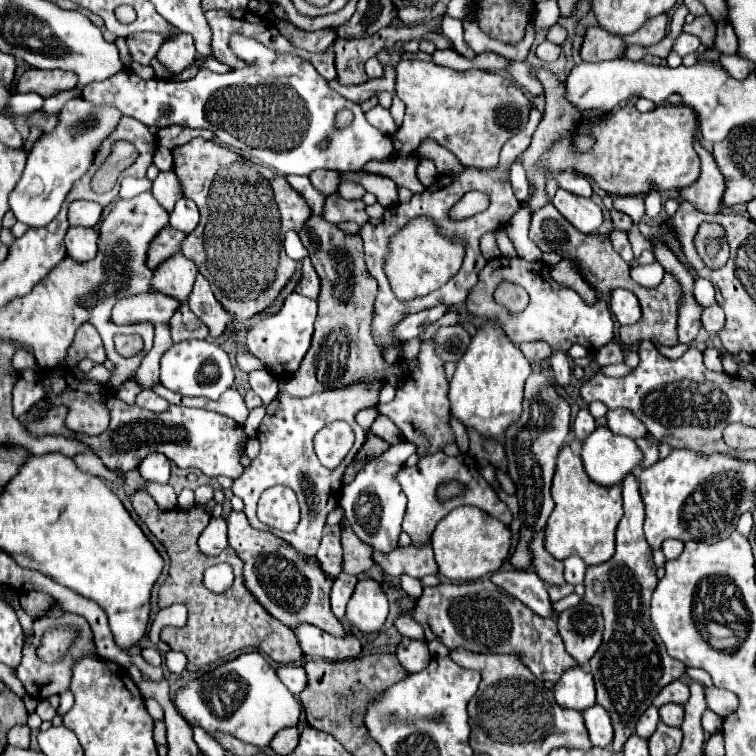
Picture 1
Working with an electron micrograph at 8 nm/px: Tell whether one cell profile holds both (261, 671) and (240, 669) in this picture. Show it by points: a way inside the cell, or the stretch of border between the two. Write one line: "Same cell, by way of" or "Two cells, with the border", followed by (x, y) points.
Same cell, by way of (251, 671)

